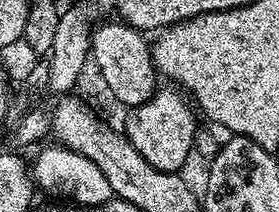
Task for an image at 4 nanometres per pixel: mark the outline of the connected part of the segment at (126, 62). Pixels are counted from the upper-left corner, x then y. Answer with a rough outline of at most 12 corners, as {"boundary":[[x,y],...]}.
{"boundary":[[93,30],[91,58],[114,99],[142,105],[158,89],[145,32]]}

